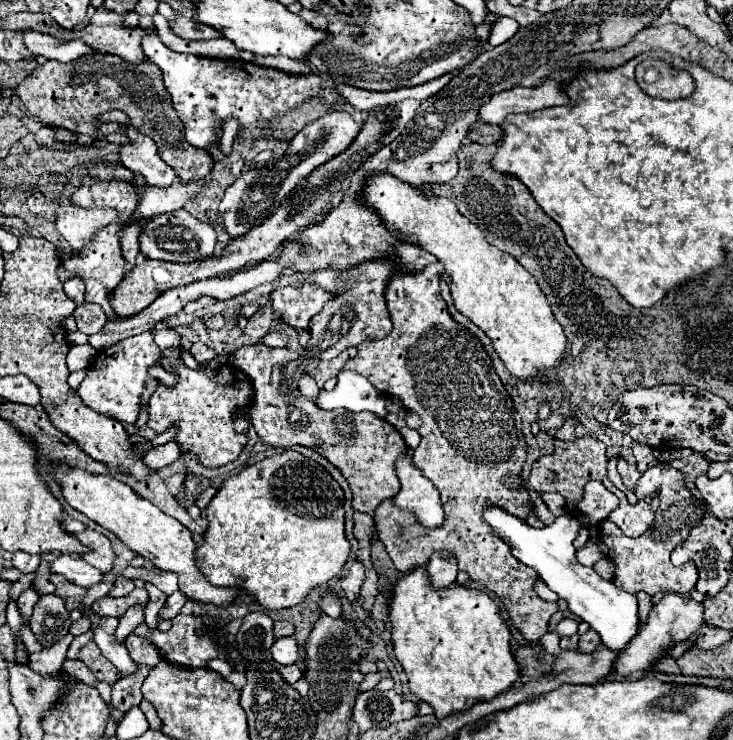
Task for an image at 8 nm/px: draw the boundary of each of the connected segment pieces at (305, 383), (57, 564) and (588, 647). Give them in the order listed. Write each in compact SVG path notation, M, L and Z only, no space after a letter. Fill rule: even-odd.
M302 374L300 382L298 382L298 388L300 388L300 392L302 392L304 396L308 396L310 400L312 400L312 394L318 394L318 386L316 386L314 378L308 376L308 374Z
M72 554L58 556L50 564L50 572L60 574L68 582L72 582L76 586L84 586L84 588L90 588L90 586L94 586L94 584L98 584L102 580L100 570L96 570L94 566L90 566L88 562L84 562L78 556L72 556Z
M588 630L578 640L578 650L580 652L594 652L598 646L600 646L600 638L598 638L598 634L594 630Z

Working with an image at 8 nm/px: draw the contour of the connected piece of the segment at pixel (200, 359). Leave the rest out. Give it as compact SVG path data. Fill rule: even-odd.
M197 341L196 344L192 344L192 350L190 350L190 354L192 354L199 364L203 364L217 356L213 350L209 349L201 341Z

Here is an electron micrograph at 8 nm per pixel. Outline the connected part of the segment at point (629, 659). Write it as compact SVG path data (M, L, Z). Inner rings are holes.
M664 594L660 598L660 602L656 602L652 606L648 620L642 624L636 638L632 638L632 642L628 642L628 646L618 654L612 672L622 678L626 678L630 674L640 676L640 672L646 672L652 666L652 662L656 662L670 646L696 634L696 630L704 624L702 614L704 614L702 602L696 602L692 598L682 598L680 594Z

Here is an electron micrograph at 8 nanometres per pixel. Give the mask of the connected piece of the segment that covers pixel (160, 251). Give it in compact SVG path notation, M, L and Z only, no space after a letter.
M178 210L174 214L162 214L152 218L140 236L140 252L154 260L164 262L176 262L176 264L188 264L188 262L200 262L204 258L210 258L214 254L216 246L216 230L188 214L186 210Z

